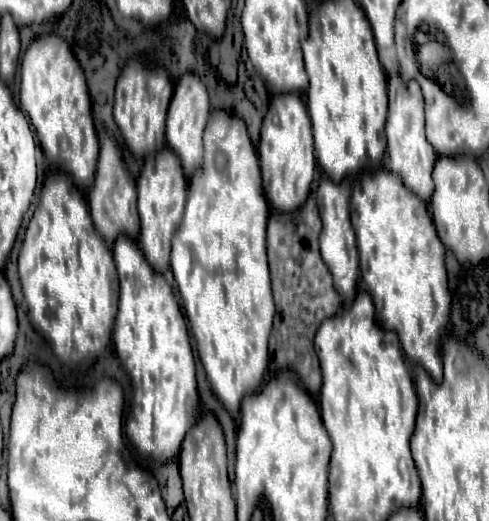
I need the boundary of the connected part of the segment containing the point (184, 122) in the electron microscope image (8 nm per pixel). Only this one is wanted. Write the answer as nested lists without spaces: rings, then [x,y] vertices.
[[[188,70],[180,76],[174,88],[174,96],[168,108],[168,122],[166,122],[166,142],[178,154],[186,176],[190,178],[202,164],[202,134],[206,128],[206,120],[210,114],[210,102],[204,82],[194,70]]]

